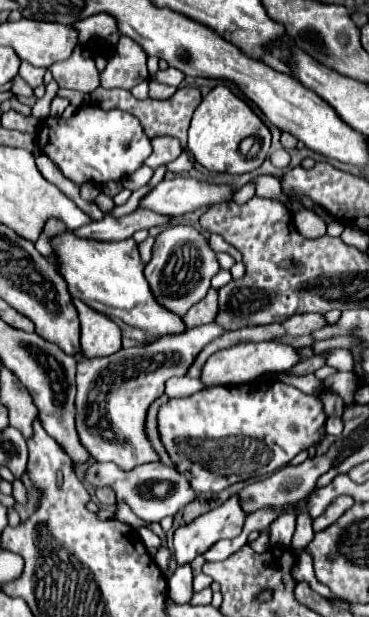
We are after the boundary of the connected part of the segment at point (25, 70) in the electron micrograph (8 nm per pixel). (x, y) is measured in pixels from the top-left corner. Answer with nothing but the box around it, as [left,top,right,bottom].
[20,62,46,88]

